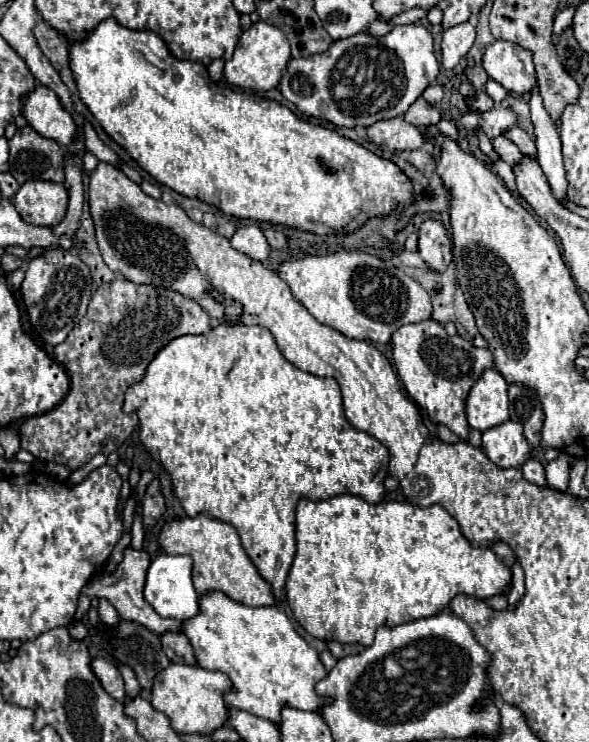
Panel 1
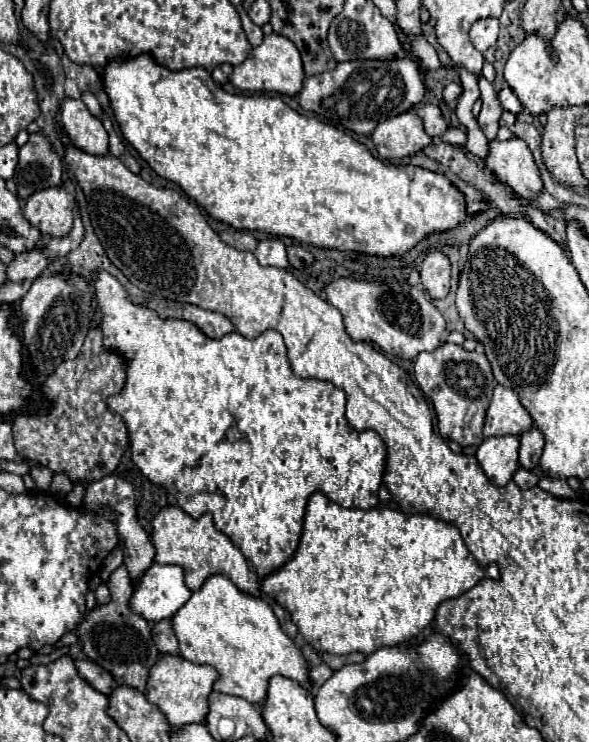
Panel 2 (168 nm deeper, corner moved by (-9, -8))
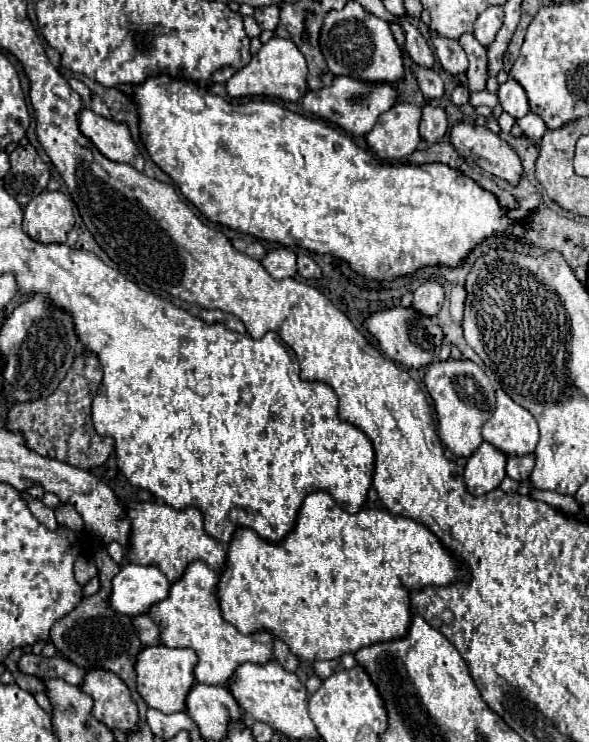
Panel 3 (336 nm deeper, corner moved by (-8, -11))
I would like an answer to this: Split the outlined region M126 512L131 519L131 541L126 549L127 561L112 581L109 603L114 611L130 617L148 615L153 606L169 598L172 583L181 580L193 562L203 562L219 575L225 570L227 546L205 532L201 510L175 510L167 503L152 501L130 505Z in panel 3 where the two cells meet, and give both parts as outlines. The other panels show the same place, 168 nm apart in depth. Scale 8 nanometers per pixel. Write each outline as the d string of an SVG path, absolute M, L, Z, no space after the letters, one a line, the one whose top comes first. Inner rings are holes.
M152 501L130 505L126 512L131 519L131 541L125 555L127 562L157 566L171 583L181 580L193 562L203 562L219 575L225 570L227 546L205 532L201 510L193 507L175 510L167 503Z
M125 561L112 581L110 608L124 616L148 615L153 606L169 598L171 586L157 566Z

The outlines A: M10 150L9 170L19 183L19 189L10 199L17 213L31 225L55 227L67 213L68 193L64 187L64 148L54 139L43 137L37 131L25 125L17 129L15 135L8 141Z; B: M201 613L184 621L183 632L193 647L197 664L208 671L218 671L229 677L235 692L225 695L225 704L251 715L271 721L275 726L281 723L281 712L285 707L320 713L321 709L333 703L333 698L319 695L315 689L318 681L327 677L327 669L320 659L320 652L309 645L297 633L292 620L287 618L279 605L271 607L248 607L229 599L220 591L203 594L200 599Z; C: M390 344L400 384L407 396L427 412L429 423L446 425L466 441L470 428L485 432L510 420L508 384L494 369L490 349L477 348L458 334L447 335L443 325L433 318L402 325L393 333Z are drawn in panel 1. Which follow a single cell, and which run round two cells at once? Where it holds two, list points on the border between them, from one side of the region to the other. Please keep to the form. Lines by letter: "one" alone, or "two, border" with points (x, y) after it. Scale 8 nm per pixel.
A: two, border (63, 184), (43, 179), (32, 179), (26, 180), (20, 186)
B: one
C: two, border (493, 368), (487, 368), (472, 383), (466, 394), (464, 411), (467, 424), (470, 427)

